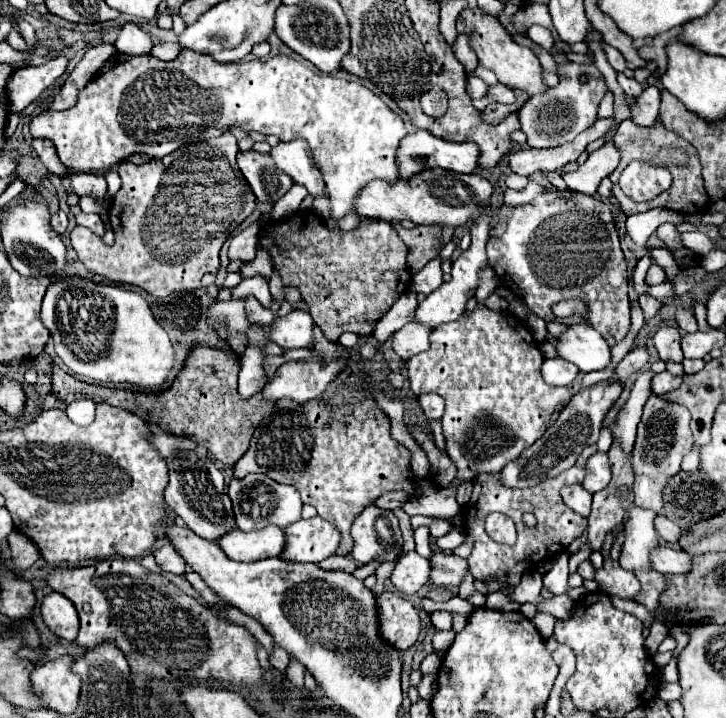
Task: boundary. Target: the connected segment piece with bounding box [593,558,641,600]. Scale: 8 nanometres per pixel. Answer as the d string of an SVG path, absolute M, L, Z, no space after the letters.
M605 558L603 560L603 566L599 570L595 570L595 578L593 580L599 584L601 592L611 594L611 596L619 596L619 598L629 598L629 600L641 588L641 584L635 578L635 574L633 572L631 574L625 572L617 564L617 560L613 560L613 558Z

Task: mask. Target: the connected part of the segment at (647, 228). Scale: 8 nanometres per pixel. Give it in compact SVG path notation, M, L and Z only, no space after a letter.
M655 208L649 210L645 214L633 214L627 216L625 226L626 232L637 242L637 244L645 244L649 240L649 236L663 224L663 222L671 222L671 224L681 224L687 222L689 216L677 214L673 210L665 210L665 208Z

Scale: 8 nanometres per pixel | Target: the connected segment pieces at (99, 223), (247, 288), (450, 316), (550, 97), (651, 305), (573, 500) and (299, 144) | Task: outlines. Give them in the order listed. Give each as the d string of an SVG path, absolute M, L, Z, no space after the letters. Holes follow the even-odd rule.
M79 212L79 214L75 216L75 220L77 220L79 226L89 228L89 230L91 230L93 234L97 234L97 236L103 236L103 234L105 234L103 220L101 220L97 214L85 214L85 212Z
M251 278L251 280L241 280L239 286L233 288L231 298L247 298L247 296L255 296L263 308L271 308L271 292L267 282L263 282L263 278Z
M493 210L483 212L481 216L477 216L477 220L471 224L471 248L461 252L461 256L453 262L453 270L451 270L451 282L443 282L441 288L437 288L433 294L429 294L423 302L419 302L415 314L413 314L413 322L425 324L425 328L437 328L439 324L457 320L463 312L465 312L465 304L467 300L473 296L477 284L479 284L479 274L481 270L487 266L487 254L485 254L485 244L489 238L489 230L491 230L491 222L493 222Z
M589 54L589 64L577 64L577 62L561 62L557 64L557 72L559 72L559 84L555 88L547 88L545 94L541 96L531 96L517 112L519 120L521 120L521 130L527 134L527 144L531 148L557 148L563 146L567 142L571 142L579 132L587 130L589 126L593 126L595 118L597 118L597 106L601 102L601 98L607 92L607 86L603 76L599 76L597 66L595 66L595 58L593 54ZM587 72L589 74L589 82L581 84L579 76Z
M647 293L639 296L639 304L644 313L646 322L652 319L658 310L663 306L659 301Z
M571 484L567 488L561 488L561 498L563 502L575 510L581 516L589 516L591 512L591 492L585 492L585 488L581 484Z
M289 140L289 142L279 142L277 146L271 148L271 156L275 164L289 174L297 184L305 186L311 196L319 198L325 194L325 182L319 172L319 168L313 162L313 156L309 152L309 144L305 140Z

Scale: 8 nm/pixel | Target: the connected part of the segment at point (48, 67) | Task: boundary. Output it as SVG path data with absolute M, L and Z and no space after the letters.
M57 56L39 68L21 68L9 78L9 112L21 112L35 102L67 68L67 58Z

